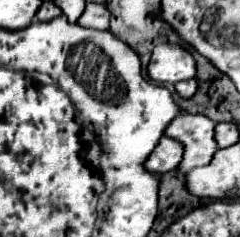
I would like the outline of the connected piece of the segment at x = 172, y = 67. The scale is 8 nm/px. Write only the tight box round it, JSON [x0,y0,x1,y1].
[148,43,196,83]

